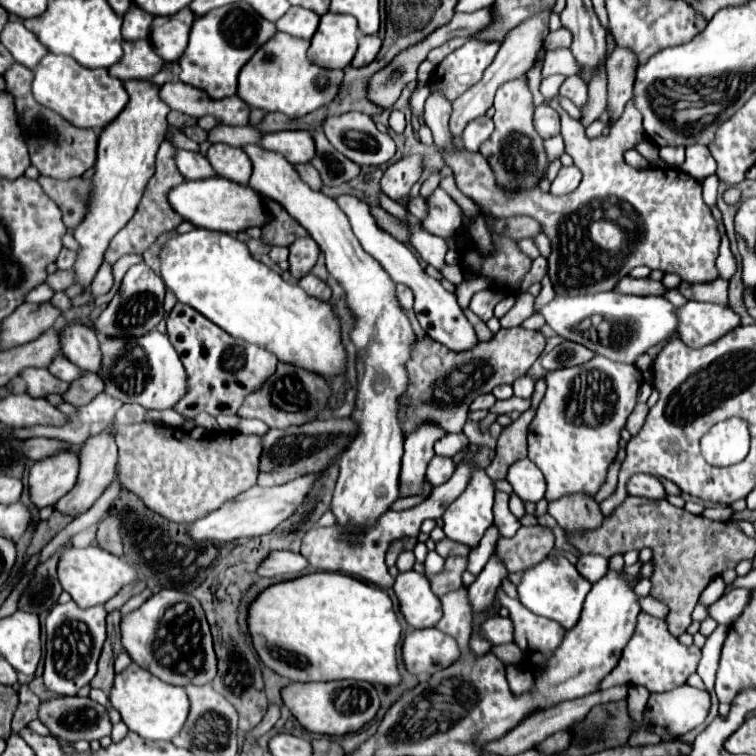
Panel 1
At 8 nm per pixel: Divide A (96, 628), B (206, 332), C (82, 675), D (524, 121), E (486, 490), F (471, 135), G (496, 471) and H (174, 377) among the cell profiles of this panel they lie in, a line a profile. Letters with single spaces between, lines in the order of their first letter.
A C
B
D
E
F
G
H

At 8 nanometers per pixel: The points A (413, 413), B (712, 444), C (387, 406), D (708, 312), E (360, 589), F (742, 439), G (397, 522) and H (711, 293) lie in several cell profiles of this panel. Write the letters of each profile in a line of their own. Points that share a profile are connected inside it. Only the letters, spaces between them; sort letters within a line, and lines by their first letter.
A
B F
C
D
E
G
H

